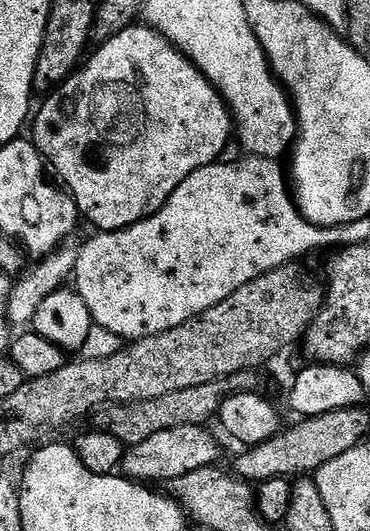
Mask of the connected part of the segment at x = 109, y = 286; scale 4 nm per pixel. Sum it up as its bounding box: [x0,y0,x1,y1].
[73,156,350,342]

